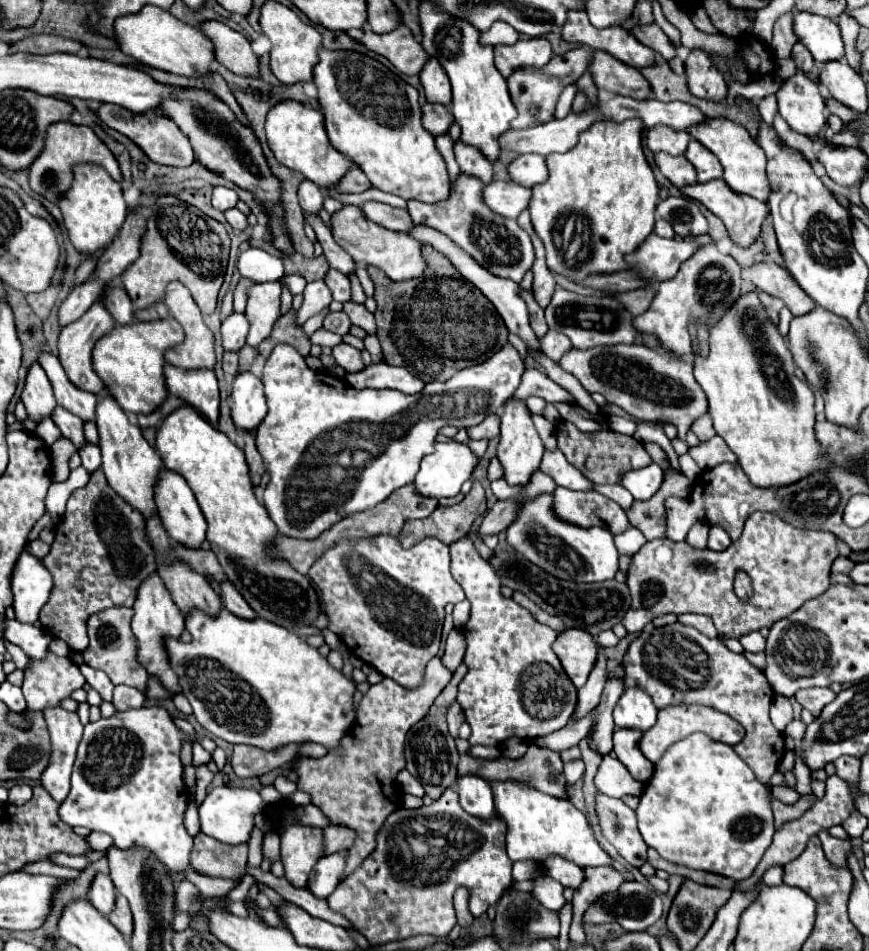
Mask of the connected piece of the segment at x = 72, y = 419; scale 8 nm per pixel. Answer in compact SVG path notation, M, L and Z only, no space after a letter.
M60 405L54 409L52 413L52 421L58 425L58 429L62 431L64 437L68 437L76 447L82 445L84 439L84 431L82 431L82 425L84 421L80 417L76 417L74 413L68 413L66 409L62 409Z

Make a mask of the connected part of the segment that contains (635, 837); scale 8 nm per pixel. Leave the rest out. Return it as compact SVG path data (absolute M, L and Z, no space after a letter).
M602 793L596 795L596 813L602 835L632 867L640 867L646 861L648 845L636 827L636 813L622 799L610 799Z

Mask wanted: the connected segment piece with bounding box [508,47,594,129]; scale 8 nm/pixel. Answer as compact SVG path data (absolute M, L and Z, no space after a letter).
M578 47L578 49L568 51L566 55L552 57L552 61L548 65L544 65L542 69L522 67L522 69L514 71L508 77L510 97L512 97L512 103L518 109L518 117L512 121L512 129L526 129L530 125L540 125L540 123L546 123L546 121L554 119L554 109L556 109L556 103L558 103L558 97L560 97L562 89L568 83L574 83L590 67L592 55L594 55L592 49Z

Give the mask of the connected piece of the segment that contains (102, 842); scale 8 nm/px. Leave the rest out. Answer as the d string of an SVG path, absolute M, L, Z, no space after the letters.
M90 833L86 837L86 843L92 845L94 851L106 851L112 845L112 839L106 837L106 833Z

